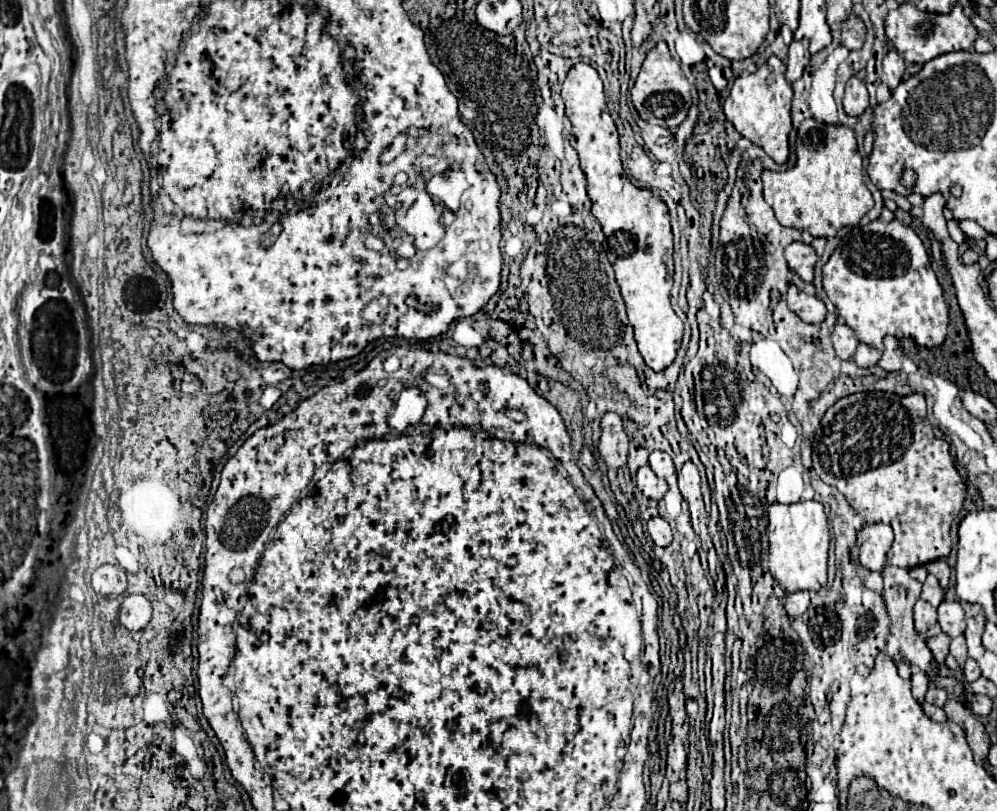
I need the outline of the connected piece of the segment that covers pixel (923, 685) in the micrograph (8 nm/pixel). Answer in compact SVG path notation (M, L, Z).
M913 673L911 675L911 685L913 685L913 697L923 703L925 699L925 693L927 693L927 687L929 687L929 679L925 673Z

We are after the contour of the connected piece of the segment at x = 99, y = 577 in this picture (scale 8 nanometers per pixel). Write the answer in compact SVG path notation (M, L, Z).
M101 565L93 571L93 589L105 599L117 599L127 589L127 575L119 565Z

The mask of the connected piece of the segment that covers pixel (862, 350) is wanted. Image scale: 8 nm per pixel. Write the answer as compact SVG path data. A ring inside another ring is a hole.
M859 343L857 353L855 353L855 357L853 357L853 361L855 361L859 367L873 367L873 365L879 363L879 359L881 359L881 353L879 353L877 349L865 345L865 343Z

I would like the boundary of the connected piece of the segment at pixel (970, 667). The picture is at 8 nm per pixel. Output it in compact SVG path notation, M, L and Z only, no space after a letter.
M971 657L967 659L967 663L965 663L963 671L965 671L965 681L967 681L967 683L971 683L971 681L975 681L975 679L979 679L979 677L981 677L981 669L979 669L977 661L975 661L975 659L971 659Z

